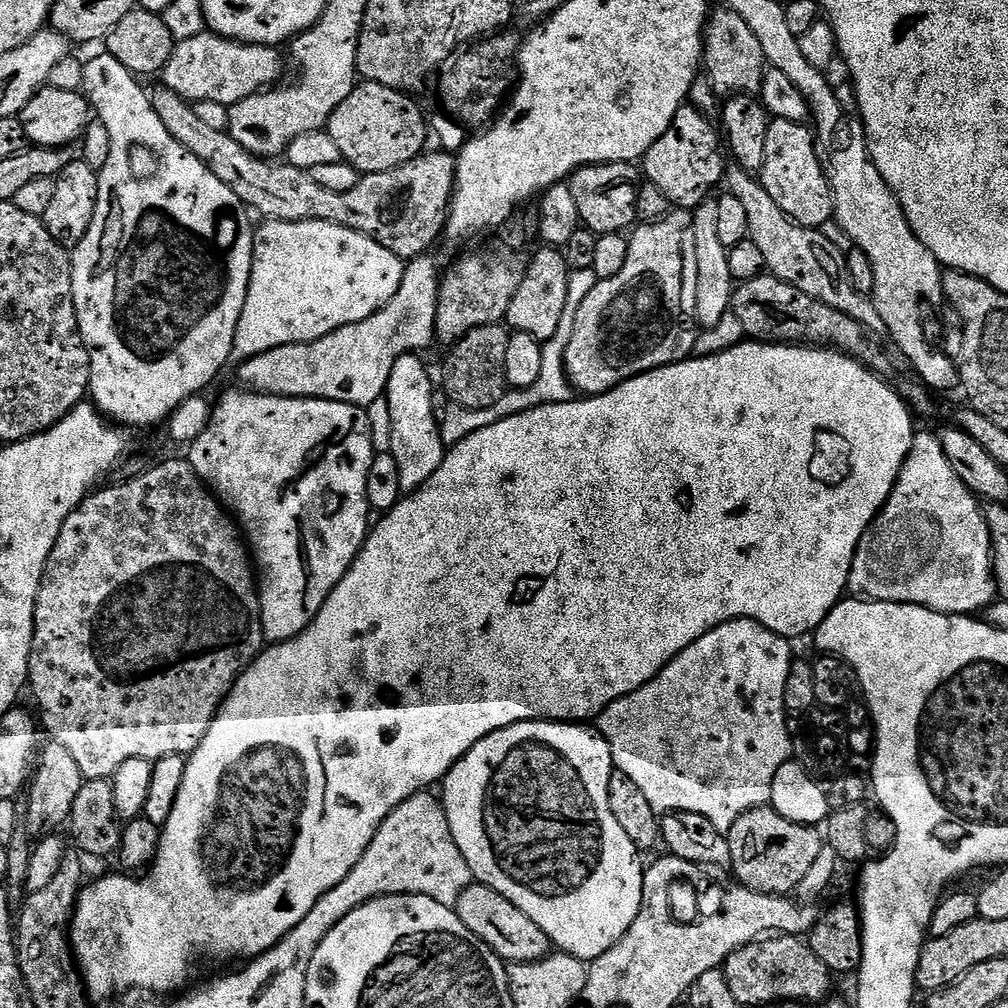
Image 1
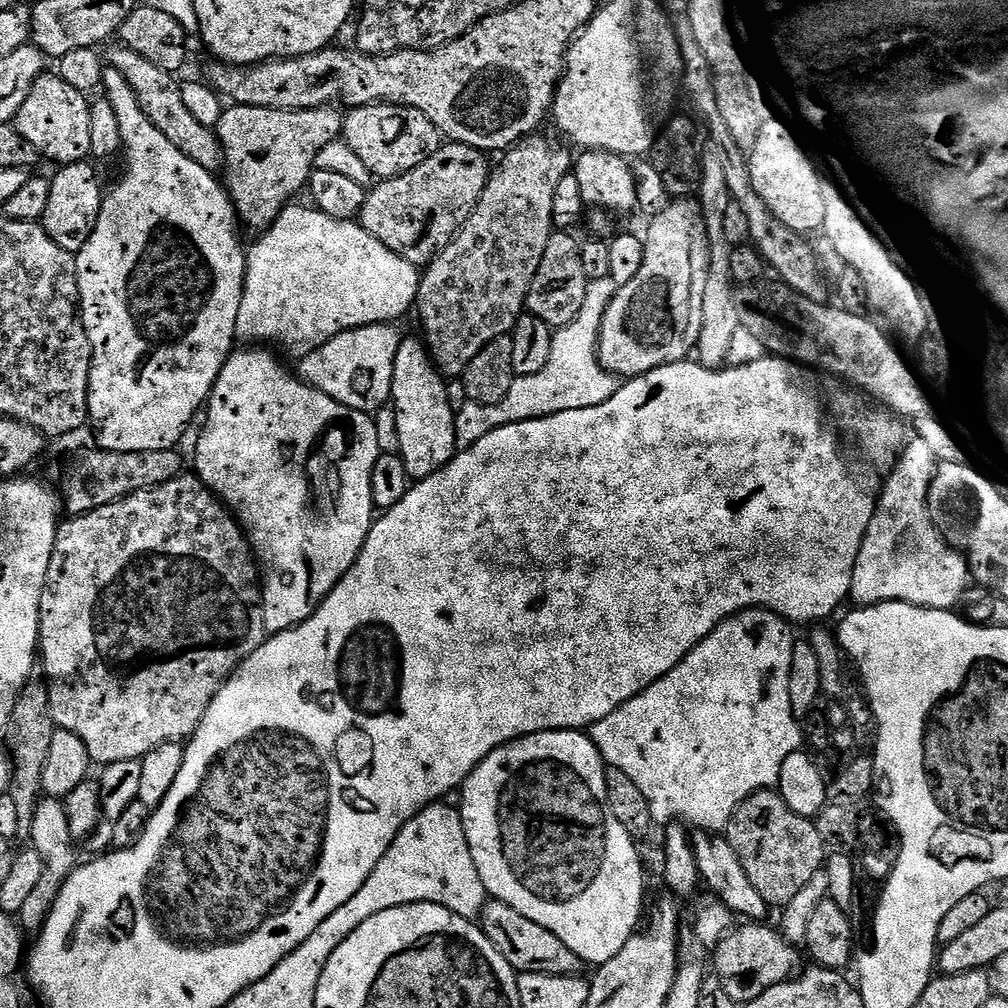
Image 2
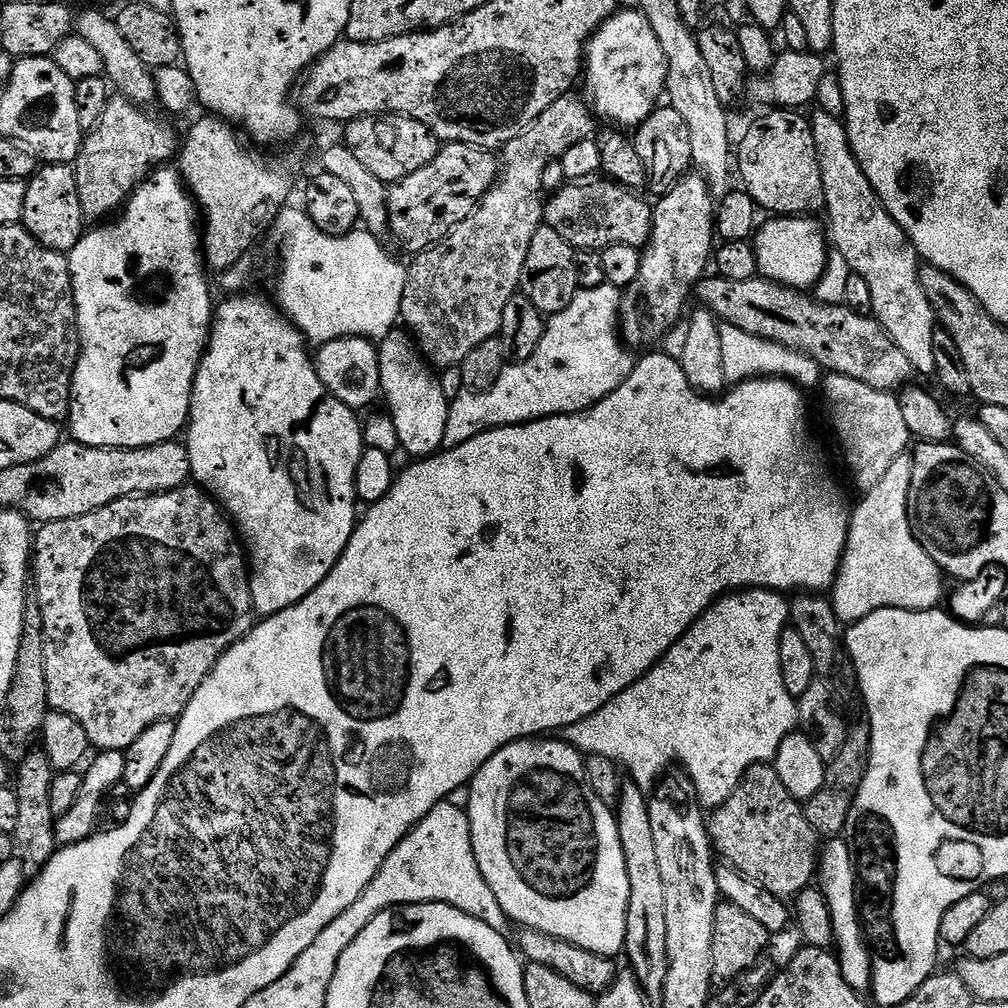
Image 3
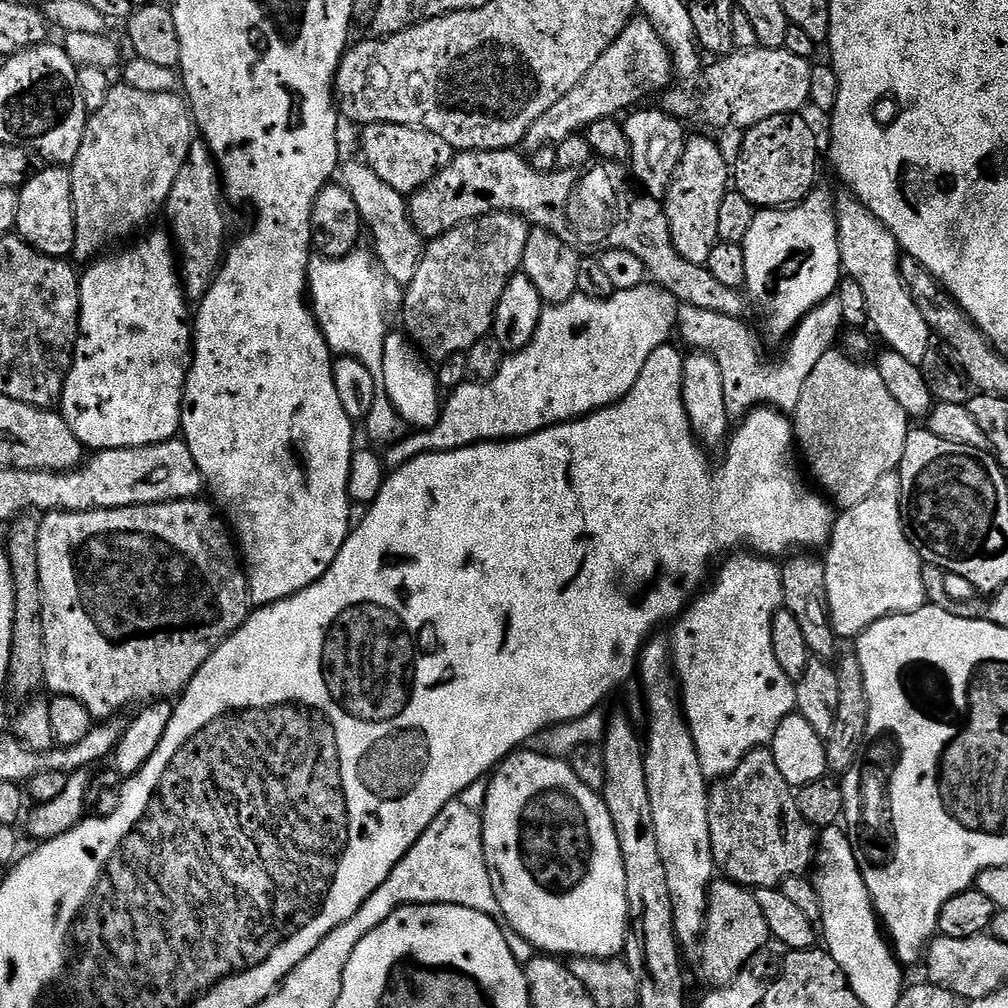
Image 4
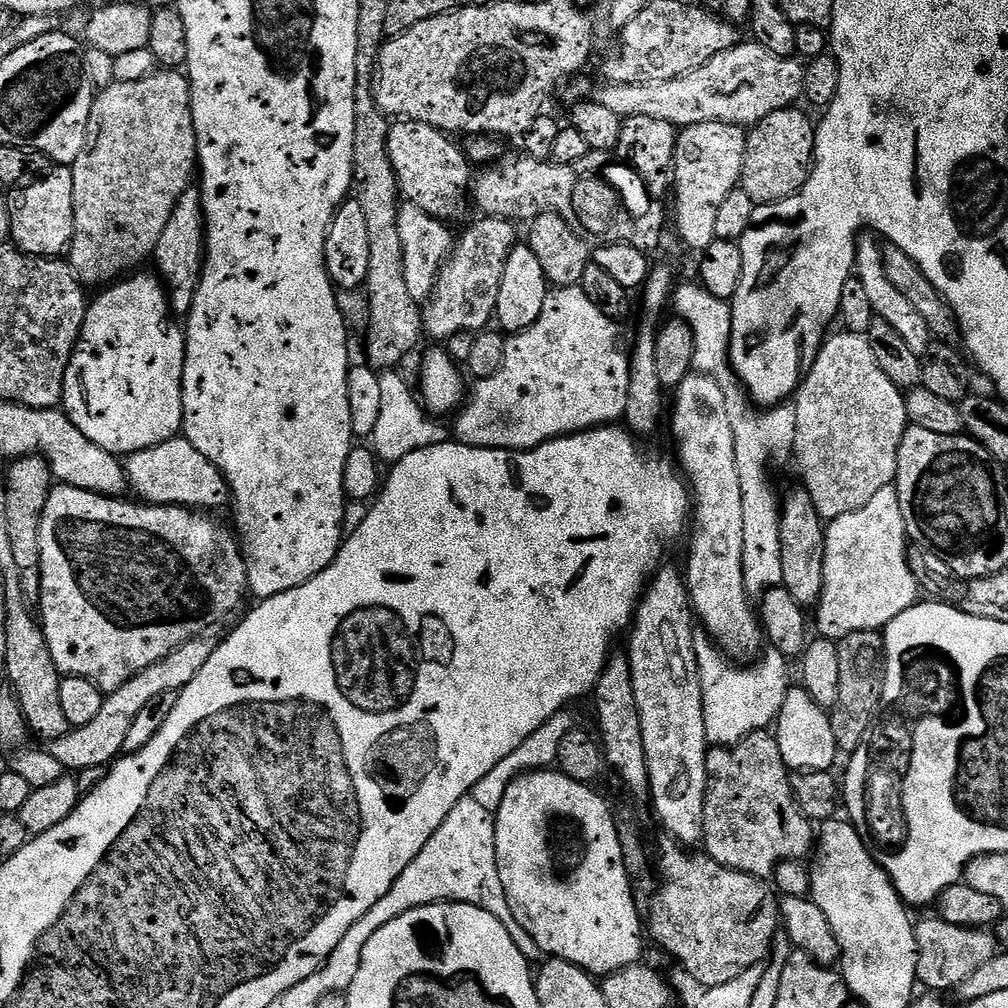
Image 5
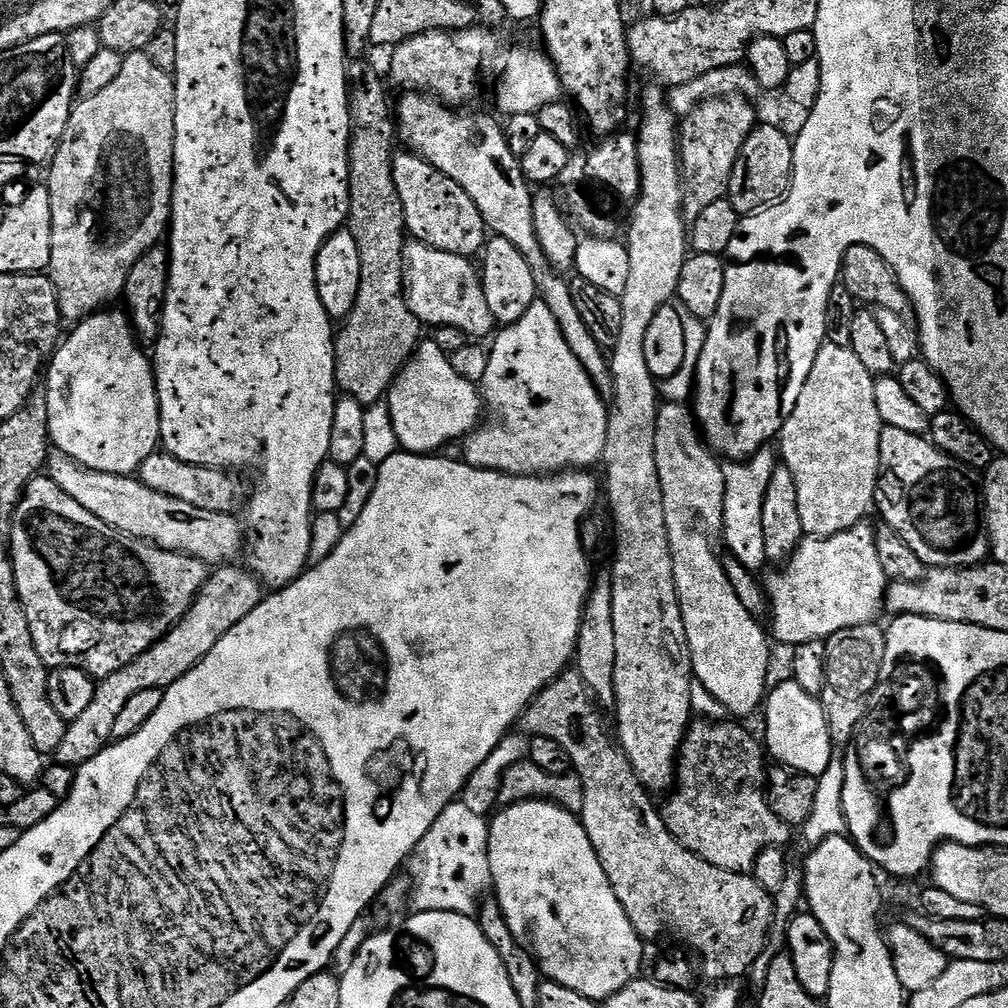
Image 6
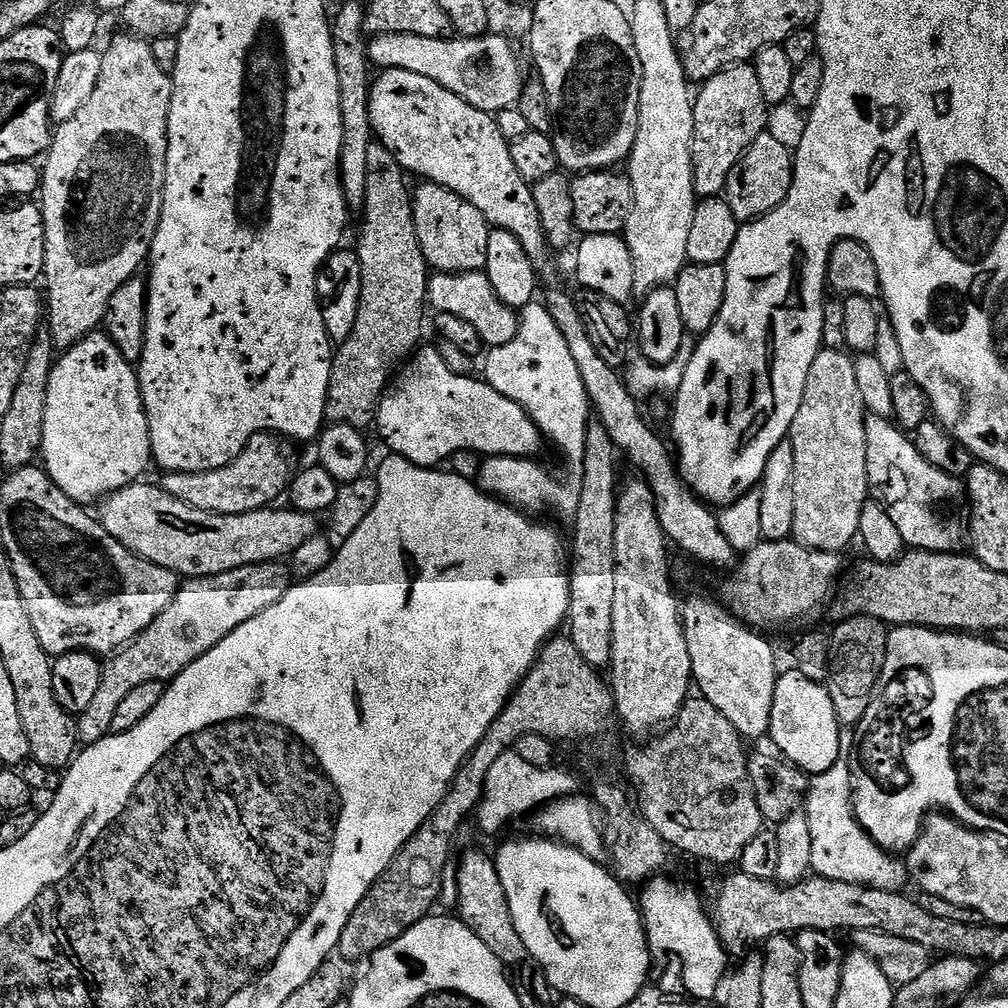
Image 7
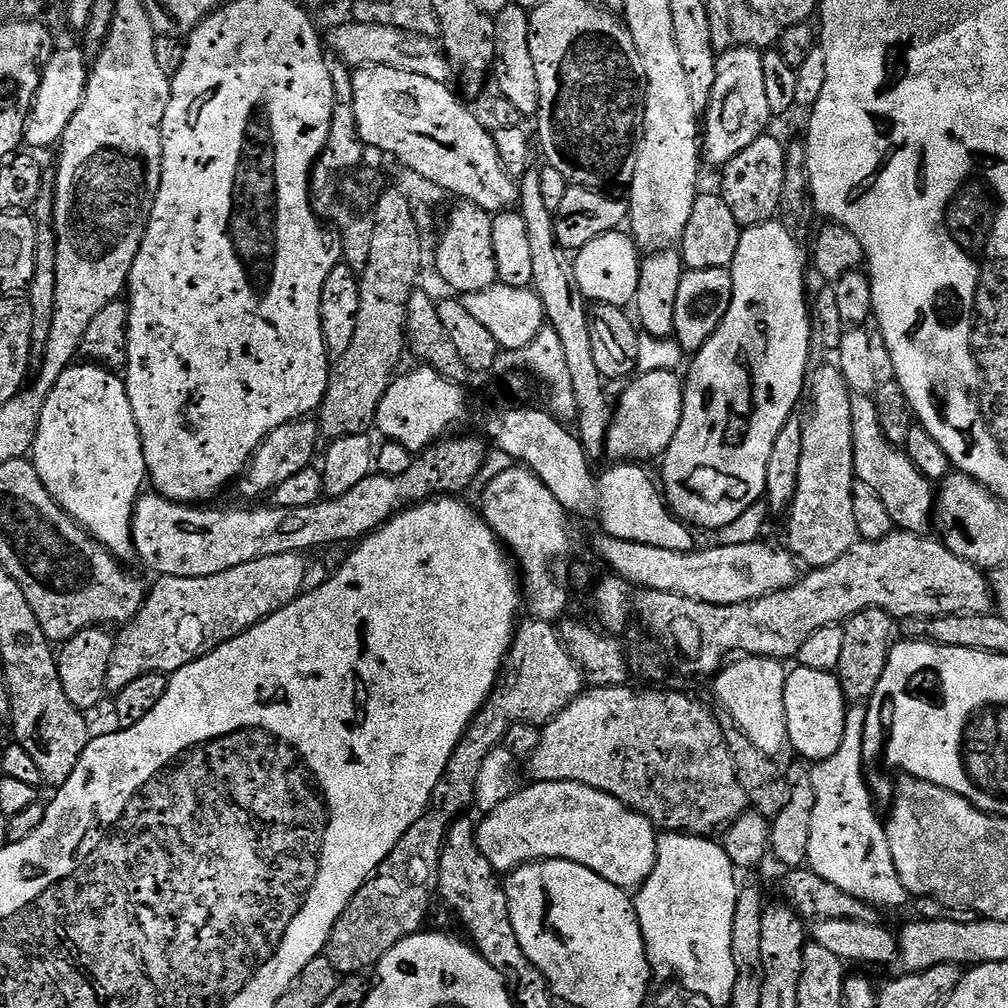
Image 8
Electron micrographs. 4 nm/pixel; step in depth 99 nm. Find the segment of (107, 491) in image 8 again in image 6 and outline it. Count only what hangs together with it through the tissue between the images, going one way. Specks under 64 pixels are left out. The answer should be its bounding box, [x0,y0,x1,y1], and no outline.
[46,311,160,476]

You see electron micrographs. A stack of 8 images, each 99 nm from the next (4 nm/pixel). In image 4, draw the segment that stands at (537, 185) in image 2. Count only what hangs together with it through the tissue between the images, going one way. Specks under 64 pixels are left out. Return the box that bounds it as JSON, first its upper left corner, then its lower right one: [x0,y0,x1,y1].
[403,14,673,361]

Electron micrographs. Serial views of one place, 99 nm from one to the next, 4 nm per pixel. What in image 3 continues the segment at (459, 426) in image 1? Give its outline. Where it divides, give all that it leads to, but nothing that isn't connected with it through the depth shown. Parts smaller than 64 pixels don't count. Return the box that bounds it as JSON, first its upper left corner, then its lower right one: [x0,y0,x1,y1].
[444,283,637,448]

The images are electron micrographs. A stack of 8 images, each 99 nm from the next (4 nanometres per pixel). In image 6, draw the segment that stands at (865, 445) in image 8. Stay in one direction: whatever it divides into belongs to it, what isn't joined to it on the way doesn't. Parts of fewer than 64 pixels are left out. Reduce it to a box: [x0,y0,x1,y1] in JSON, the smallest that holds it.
[876,427,990,568]

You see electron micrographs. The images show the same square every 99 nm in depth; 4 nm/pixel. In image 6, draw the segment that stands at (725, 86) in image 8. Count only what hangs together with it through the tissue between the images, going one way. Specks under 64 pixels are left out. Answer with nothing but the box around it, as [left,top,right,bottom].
[678,95,757,222]

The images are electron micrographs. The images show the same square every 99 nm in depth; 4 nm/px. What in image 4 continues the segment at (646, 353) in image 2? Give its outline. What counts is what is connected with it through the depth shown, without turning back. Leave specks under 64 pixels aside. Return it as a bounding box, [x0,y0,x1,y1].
[664,136,730,264]

